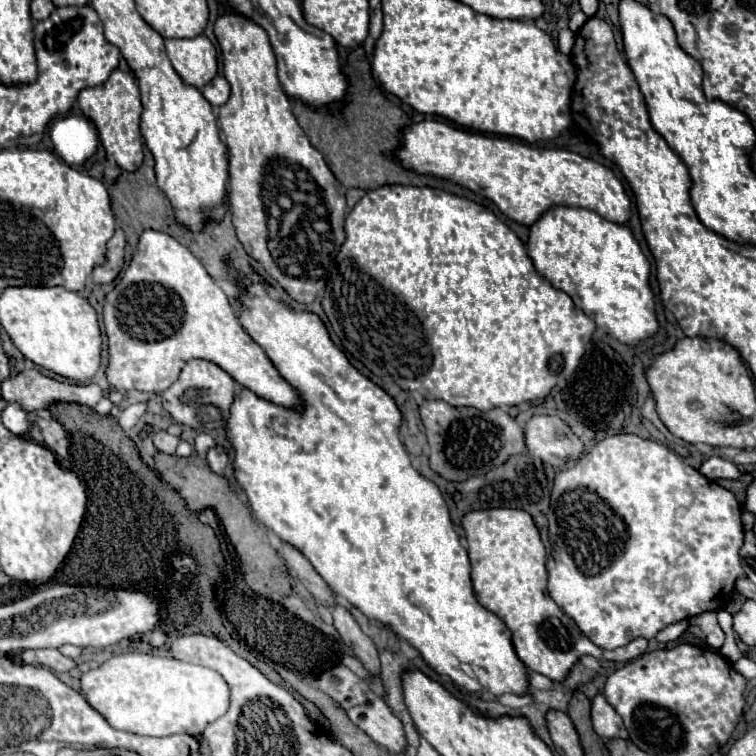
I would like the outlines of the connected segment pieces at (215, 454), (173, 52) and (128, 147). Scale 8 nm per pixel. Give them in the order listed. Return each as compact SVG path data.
M215 446L215 448L211 448L211 450L207 452L209 468L211 468L215 474L221 474L221 472L223 472L223 468L227 466L227 460L229 460L227 450L221 448L221 446Z
M207 36L165 40L167 56L187 86L203 88L217 74L217 50Z
M113 70L105 84L99 84L95 88L83 88L77 96L77 106L97 126L107 156L113 158L119 168L135 172L143 162L143 138L139 130L139 118L143 106L139 100L139 88L133 74Z

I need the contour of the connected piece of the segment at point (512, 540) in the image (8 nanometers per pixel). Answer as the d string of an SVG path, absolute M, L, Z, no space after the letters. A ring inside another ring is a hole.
M489 508L473 510L463 516L461 526L467 538L467 552L473 566L473 590L481 606L497 614L513 634L513 648L519 660L533 672L539 672L555 682L561 682L569 668L585 654L597 660L629 662L647 650L645 638L635 638L617 650L603 650L595 646L577 624L561 612L547 592L545 546L533 518L517 508Z

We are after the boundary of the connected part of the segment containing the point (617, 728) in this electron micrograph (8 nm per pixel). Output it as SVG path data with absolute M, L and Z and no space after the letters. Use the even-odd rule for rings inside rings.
M599 692L591 700L591 722L595 732L607 740L607 738L627 738L627 730L623 726L621 716L611 708L611 704L605 700L605 696Z

